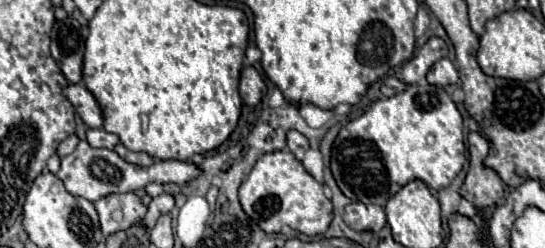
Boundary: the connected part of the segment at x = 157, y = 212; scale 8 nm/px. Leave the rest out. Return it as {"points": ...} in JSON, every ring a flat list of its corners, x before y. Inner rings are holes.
{"points":[[160,194,156,198,152,198,150,206,148,206,148,212,144,216,144,224,148,230,154,228,156,220,162,216,162,214,170,214,170,210,174,208,174,198,170,194]]}

